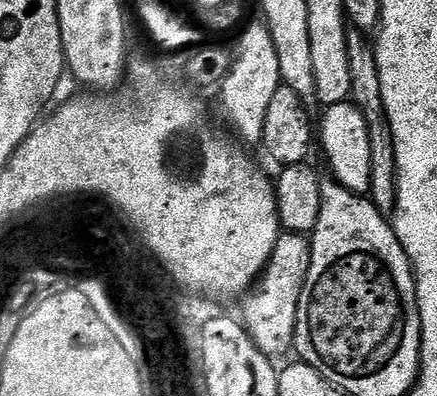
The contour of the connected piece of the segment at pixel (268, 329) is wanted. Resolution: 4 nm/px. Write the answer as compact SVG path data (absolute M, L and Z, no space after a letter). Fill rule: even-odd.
M279 234L276 249L266 263L266 268L241 300L243 303L240 322L250 339L266 356L277 357L276 355L282 355L293 348L296 309L300 305L300 293L304 289L311 261L310 239L307 236Z

